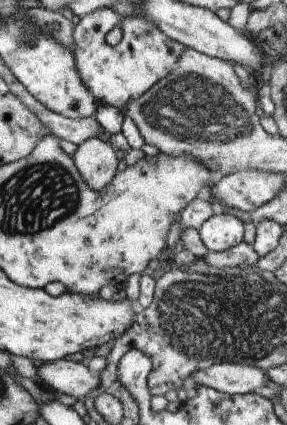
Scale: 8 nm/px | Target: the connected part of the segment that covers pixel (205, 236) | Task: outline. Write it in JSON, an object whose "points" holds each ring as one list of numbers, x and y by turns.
{"points":[[216,213,198,228,200,242,207,251,220,252,243,241,244,226,231,214]]}

